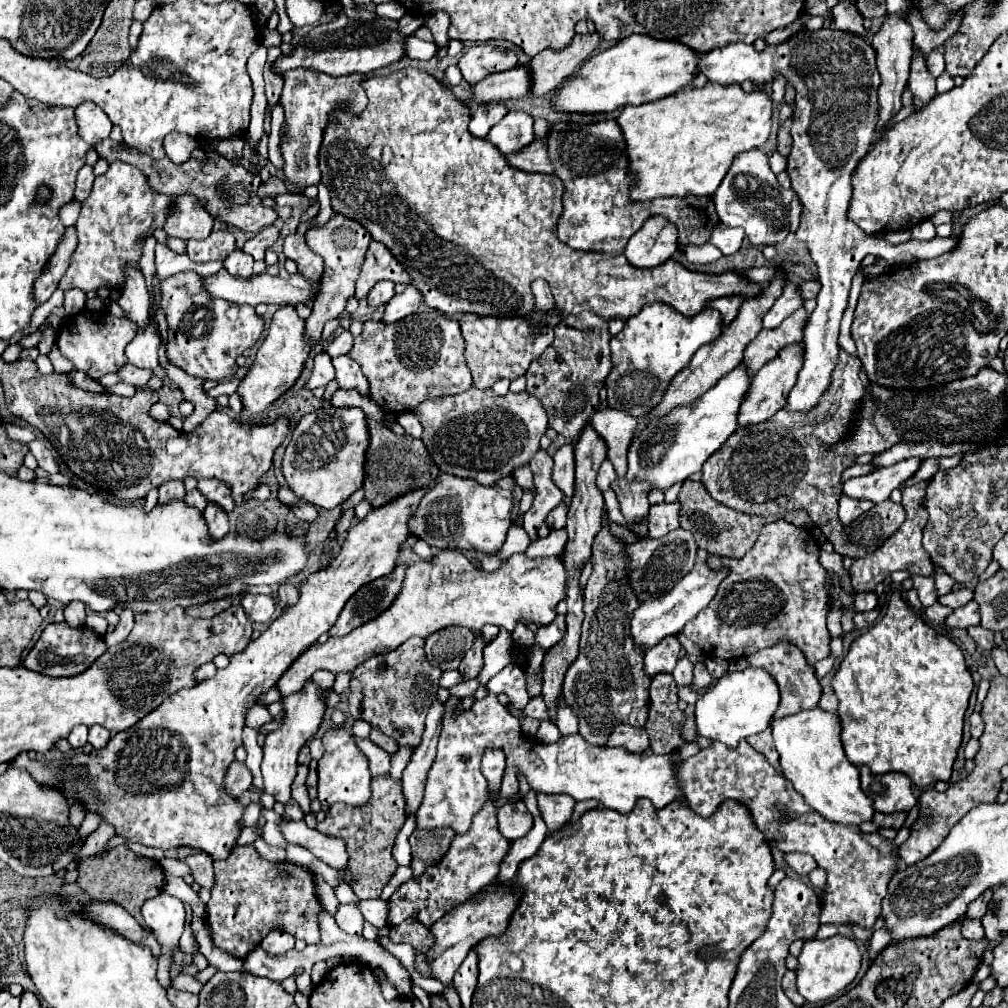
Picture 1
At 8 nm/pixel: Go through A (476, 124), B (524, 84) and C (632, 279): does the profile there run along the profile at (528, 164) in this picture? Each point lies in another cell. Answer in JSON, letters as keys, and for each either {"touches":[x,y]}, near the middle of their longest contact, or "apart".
{"A":"apart","B":"apart","C":{"touches":[525,170]}}

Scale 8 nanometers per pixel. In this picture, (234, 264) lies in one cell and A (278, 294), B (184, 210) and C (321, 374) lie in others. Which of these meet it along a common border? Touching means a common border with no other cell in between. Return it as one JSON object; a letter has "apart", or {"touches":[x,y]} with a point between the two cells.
{"A":{"touches":[236,275]},"B":"apart","C":"apart"}

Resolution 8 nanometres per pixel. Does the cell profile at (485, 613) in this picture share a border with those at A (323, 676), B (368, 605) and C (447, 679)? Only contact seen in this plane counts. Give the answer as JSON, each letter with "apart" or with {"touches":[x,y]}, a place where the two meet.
{"A":{"touches":[323,669]},"B":{"touches":[379,613]},"C":"apart"}

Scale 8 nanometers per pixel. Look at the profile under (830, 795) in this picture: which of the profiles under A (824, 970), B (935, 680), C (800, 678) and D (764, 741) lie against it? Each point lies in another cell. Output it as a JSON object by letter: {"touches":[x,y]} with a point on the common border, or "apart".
{"A":"apart","B":{"touches":[842,744]},"C":{"touches":[795,713]},"D":{"touches":[775,747]}}

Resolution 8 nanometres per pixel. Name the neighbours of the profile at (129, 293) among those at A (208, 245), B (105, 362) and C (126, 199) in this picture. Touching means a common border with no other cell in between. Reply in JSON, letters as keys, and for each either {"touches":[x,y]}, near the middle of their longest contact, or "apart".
{"A":"apart","B":{"touches":[132,321]},"C":{"touches":[125,274]}}

